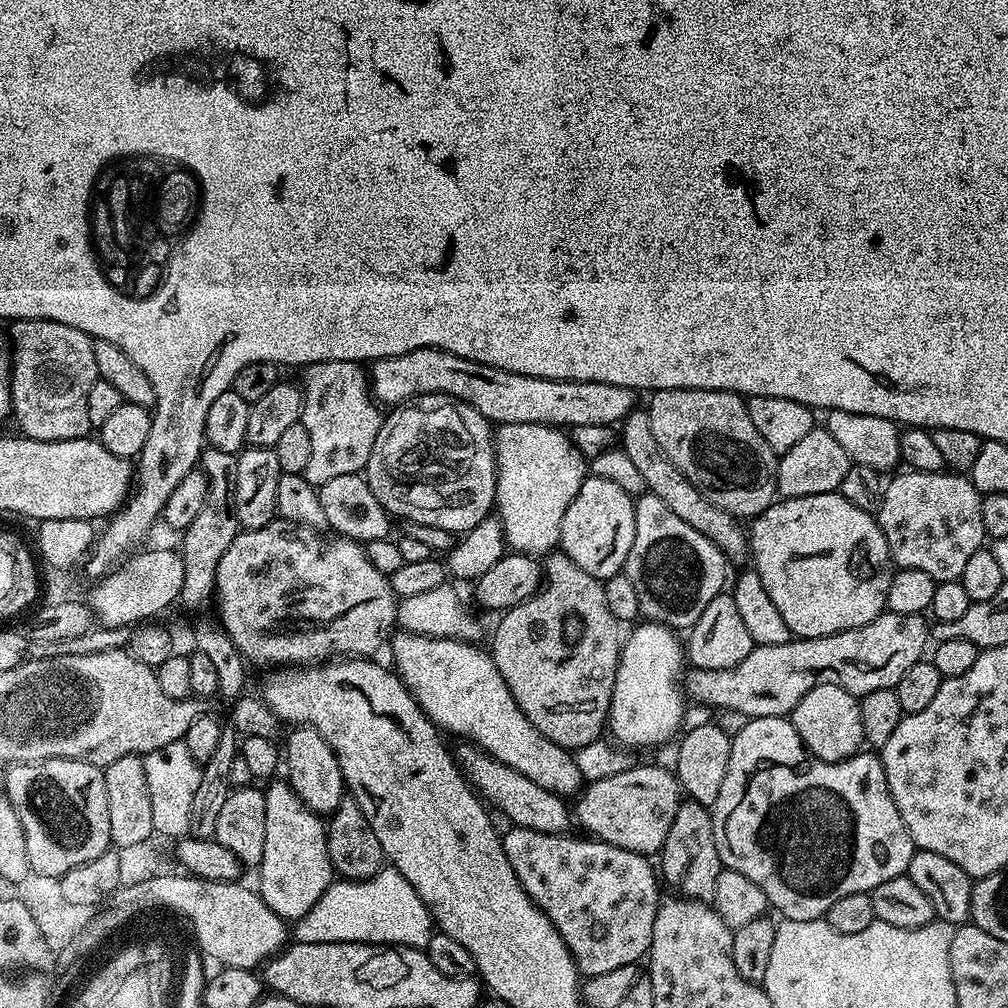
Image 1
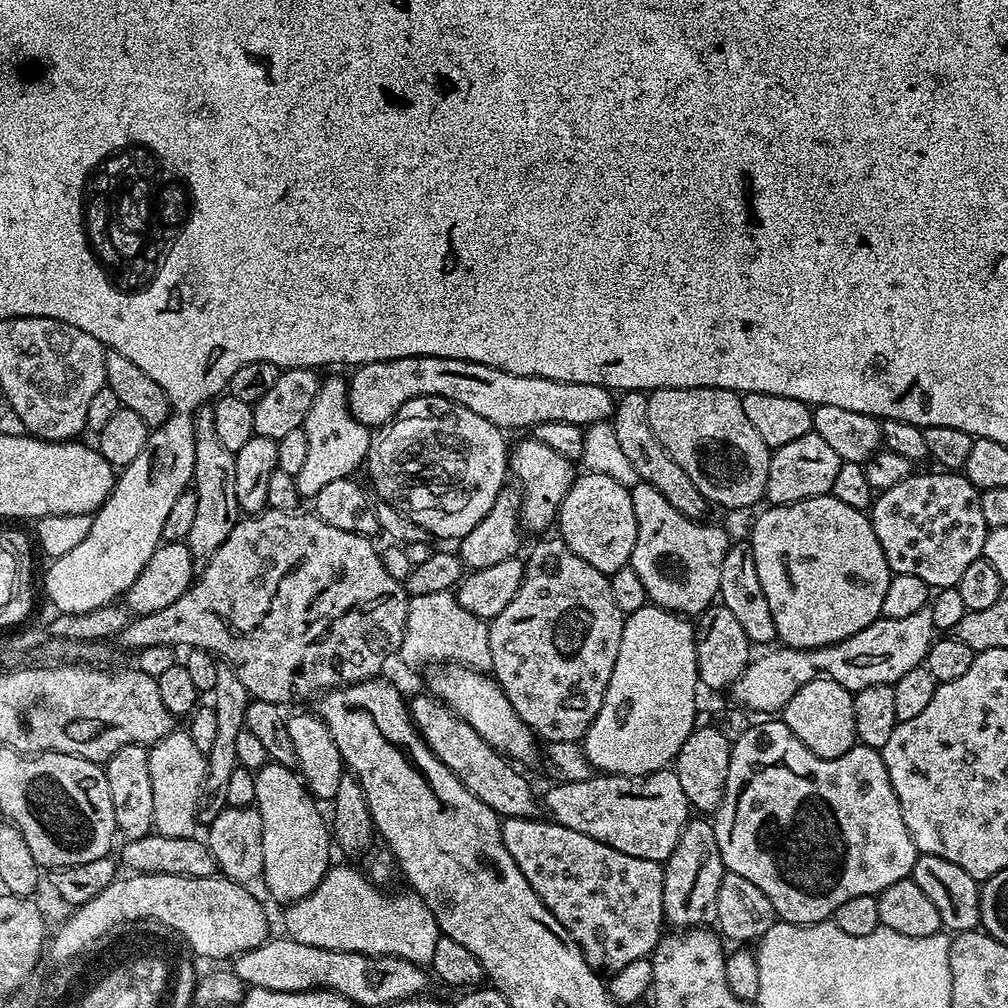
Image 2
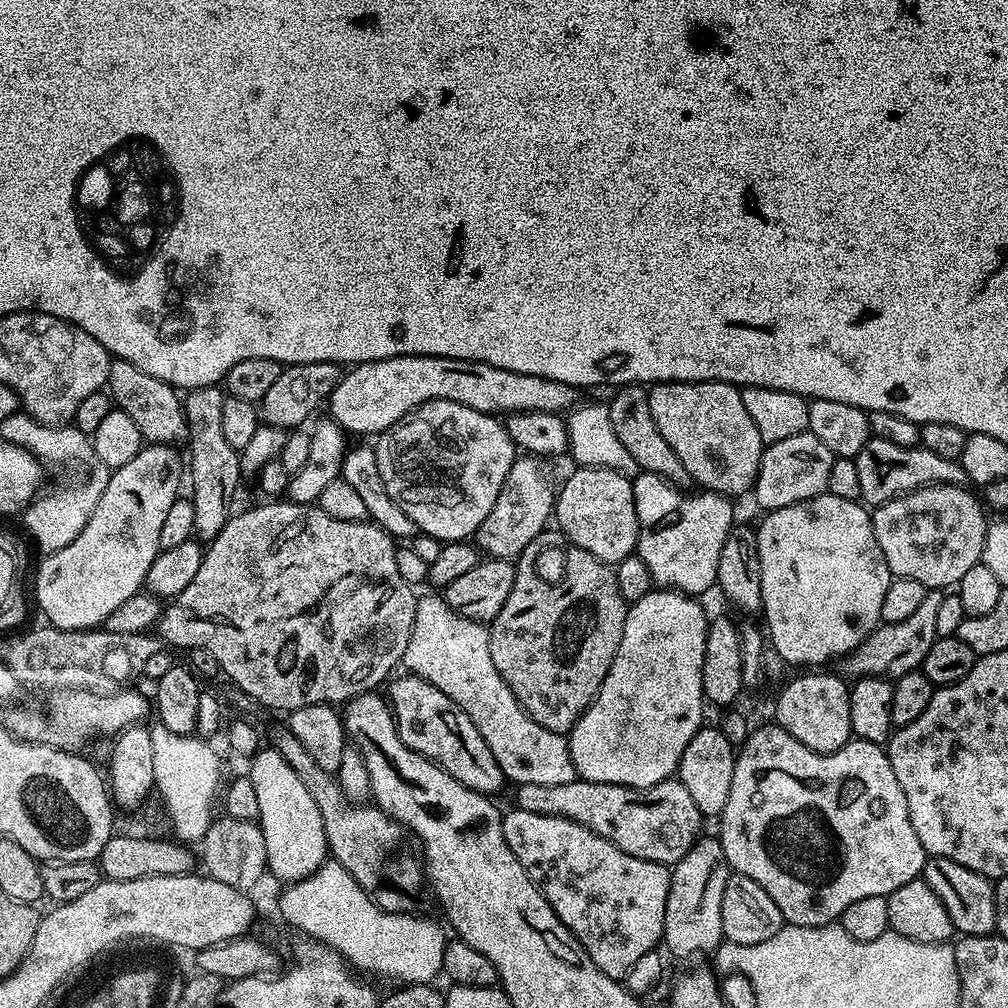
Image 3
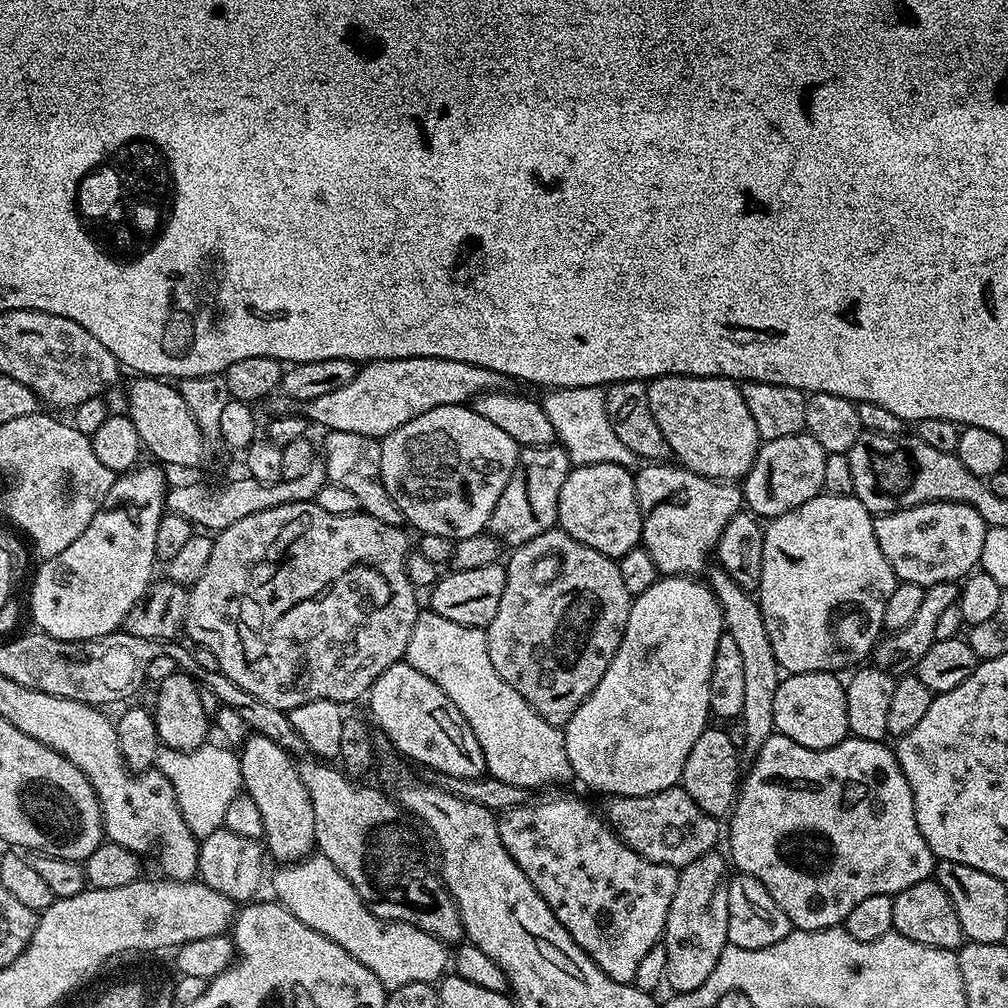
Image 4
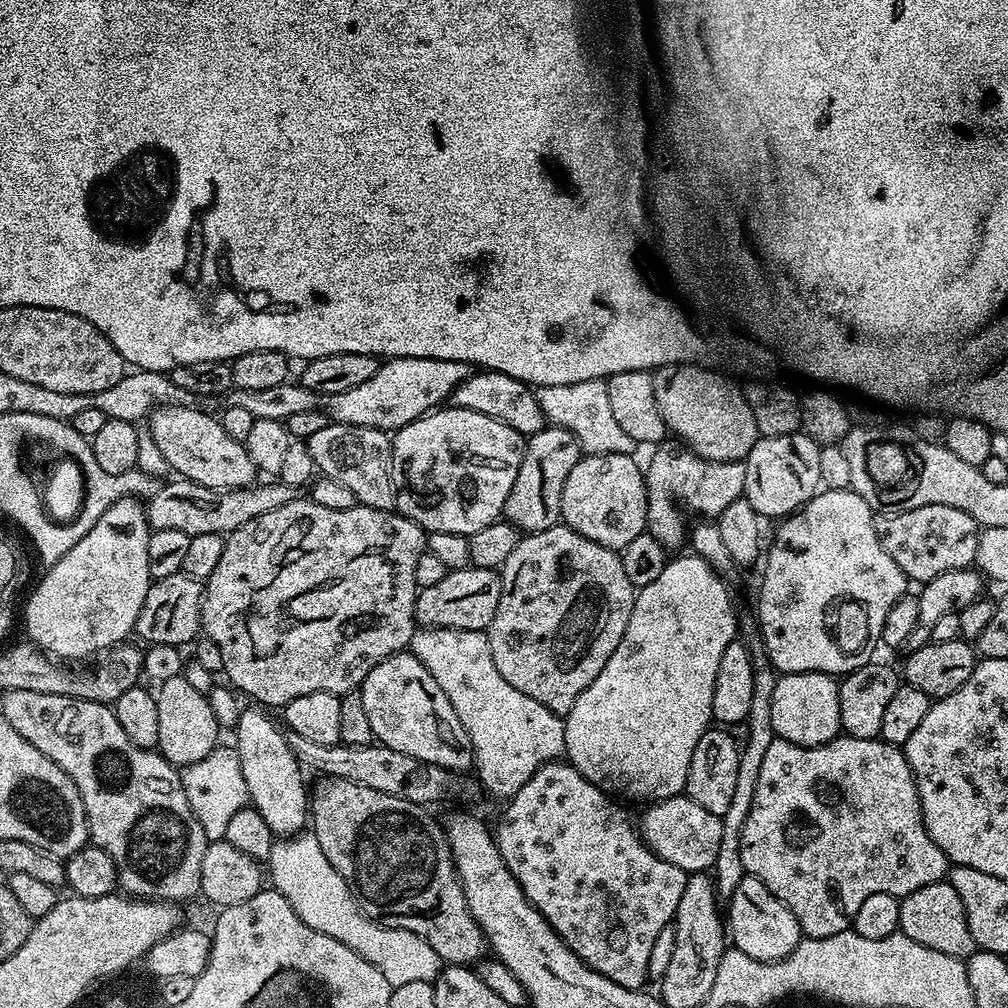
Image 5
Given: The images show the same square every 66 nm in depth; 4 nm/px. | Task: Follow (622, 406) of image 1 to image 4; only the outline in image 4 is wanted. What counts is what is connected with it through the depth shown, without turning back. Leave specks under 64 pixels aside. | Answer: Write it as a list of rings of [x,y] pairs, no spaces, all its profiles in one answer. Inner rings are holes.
[[[433,356],[369,360],[357,371],[354,382],[349,382],[348,385],[334,390],[334,394],[322,394],[322,398],[310,398],[303,401],[302,415],[313,425],[321,424],[328,432],[349,432],[382,438],[398,430],[398,426],[418,418],[418,414],[426,414],[426,410],[434,410],[438,406],[450,406],[451,404],[467,405],[484,392],[501,391],[505,384],[506,378],[502,373],[486,370],[482,366],[474,366],[470,362],[454,362]]]

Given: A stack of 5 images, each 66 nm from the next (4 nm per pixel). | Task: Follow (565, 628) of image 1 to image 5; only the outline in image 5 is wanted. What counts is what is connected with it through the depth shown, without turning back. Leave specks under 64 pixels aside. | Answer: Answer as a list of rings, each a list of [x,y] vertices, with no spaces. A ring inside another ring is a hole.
[[[563,522],[541,532],[521,535],[518,546],[514,546],[514,551],[510,553],[510,558],[506,558],[504,567],[499,569],[499,573],[498,610],[494,610],[494,618],[486,629],[494,666],[498,666],[498,674],[502,674],[502,678],[506,678],[506,682],[510,682],[510,686],[514,686],[514,690],[522,690],[522,694],[534,698],[534,702],[542,702],[542,706],[546,706],[546,710],[563,718],[568,715],[574,702],[578,702],[578,694],[582,694],[582,690],[586,690],[586,686],[590,686],[590,682],[594,682],[594,678],[598,678],[598,674],[602,674],[602,666],[606,666],[606,662],[610,662],[610,654],[614,654],[618,642],[622,642],[622,634],[626,634],[626,622],[630,622],[630,614],[634,610],[638,590],[630,582],[630,578],[626,578],[626,569],[622,566],[622,558],[617,549],[607,548],[598,542],[590,542],[590,538],[578,534]]]

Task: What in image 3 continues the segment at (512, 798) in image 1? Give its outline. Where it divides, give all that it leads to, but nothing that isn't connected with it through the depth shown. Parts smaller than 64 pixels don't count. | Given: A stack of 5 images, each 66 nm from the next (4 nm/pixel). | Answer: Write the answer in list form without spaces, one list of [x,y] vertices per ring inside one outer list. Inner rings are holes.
[[[411,674],[403,675],[387,685],[386,699],[404,745],[446,770],[450,778],[472,792],[493,794],[505,787],[502,770],[498,770],[498,762],[494,762],[490,748],[482,742],[482,734],[478,734],[478,726],[474,726],[472,719],[450,697],[442,694],[438,686]]]

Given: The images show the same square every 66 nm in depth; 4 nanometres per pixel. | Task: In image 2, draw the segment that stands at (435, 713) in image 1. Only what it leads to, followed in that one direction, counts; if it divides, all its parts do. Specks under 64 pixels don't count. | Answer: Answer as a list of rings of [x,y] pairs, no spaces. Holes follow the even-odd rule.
[[[436,666],[429,672],[432,673],[428,676],[427,691],[436,699],[443,700],[450,711],[458,714],[458,718],[474,726],[474,730],[478,730],[491,748],[520,766],[534,763],[539,756],[541,759],[542,748],[539,748],[541,745],[536,733],[524,724],[524,719],[516,713],[514,706],[510,706],[506,694],[491,675],[463,666]]]

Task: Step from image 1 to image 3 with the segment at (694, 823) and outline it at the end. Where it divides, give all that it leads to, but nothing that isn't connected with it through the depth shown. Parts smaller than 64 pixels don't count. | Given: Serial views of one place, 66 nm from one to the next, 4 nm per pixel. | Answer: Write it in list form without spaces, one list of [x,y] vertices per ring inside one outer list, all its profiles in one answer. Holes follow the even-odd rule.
[[[708,834],[701,835],[700,839],[695,844],[690,846],[690,850],[684,857],[681,858],[677,864],[671,865],[670,871],[672,877],[670,878],[670,894],[666,898],[666,918],[664,919],[664,934],[662,937],[663,947],[668,947],[667,955],[669,957],[677,956],[680,960],[696,960],[699,956],[715,953],[716,949],[720,947],[724,940],[724,931],[722,930],[722,893],[726,891],[726,882],[730,875],[730,869],[728,867],[728,859],[726,854],[722,850],[719,839],[715,835],[708,836]]]

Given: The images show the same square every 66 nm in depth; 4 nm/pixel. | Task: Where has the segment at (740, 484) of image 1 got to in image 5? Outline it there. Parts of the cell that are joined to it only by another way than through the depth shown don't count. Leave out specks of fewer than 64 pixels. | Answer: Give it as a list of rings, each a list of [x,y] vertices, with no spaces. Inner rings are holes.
[[[667,364],[666,367],[652,372],[652,385],[654,406],[658,406],[658,414],[662,414],[665,429],[671,435],[673,432],[680,439],[677,441],[683,442],[701,459],[718,464],[731,464],[743,461],[761,434],[754,422],[754,410],[750,410],[750,402],[744,396],[744,388],[732,380],[727,380],[723,374],[725,375],[723,371],[698,364]]]

